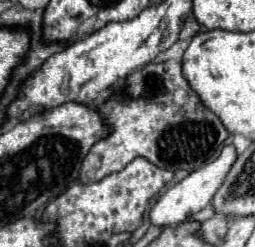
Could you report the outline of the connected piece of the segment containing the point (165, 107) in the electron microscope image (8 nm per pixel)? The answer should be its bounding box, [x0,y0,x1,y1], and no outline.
[78,59,228,185]

